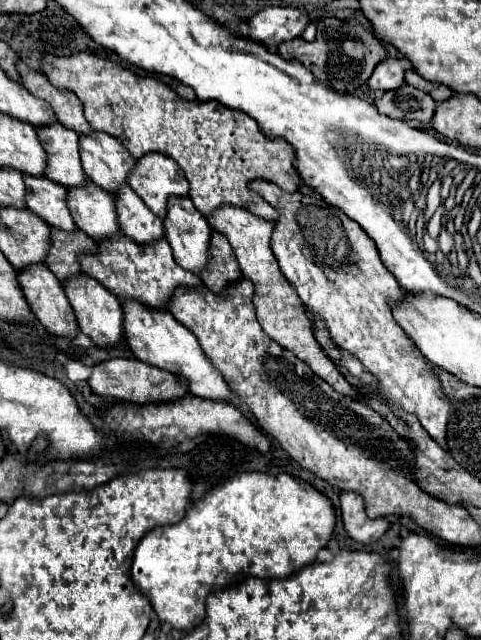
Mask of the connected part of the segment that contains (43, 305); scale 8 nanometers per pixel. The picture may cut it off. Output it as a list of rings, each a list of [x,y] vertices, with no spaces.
[[[29,266],[19,272],[19,284],[35,318],[55,336],[77,338],[79,326],[73,308],[65,296],[63,284],[47,270],[47,266]]]

